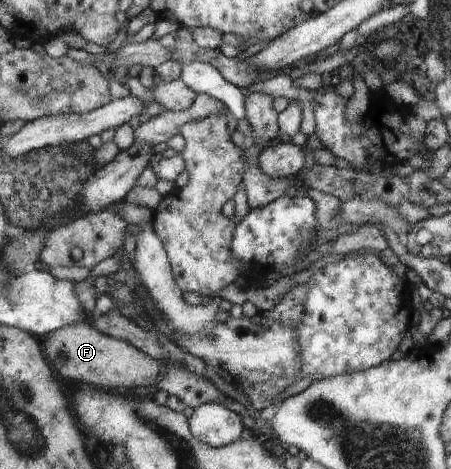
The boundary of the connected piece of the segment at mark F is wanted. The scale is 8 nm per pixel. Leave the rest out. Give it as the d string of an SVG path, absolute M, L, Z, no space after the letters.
M77 323L58 330L53 338L43 339L43 353L49 360L51 370L65 378L74 378L79 382L96 384L109 389L133 389L140 386L158 387L162 362L146 355L132 343L109 337L87 323Z

